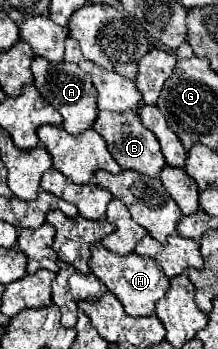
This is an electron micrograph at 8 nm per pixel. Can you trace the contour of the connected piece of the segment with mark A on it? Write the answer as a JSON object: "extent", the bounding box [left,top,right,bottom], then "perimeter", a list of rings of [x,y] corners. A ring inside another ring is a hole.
{"extent":[32,56,98,134],"perimeter":[[[40,56],[32,62],[32,74],[34,74],[34,86],[38,92],[46,98],[48,104],[52,104],[64,118],[62,128],[70,134],[82,134],[94,126],[94,120],[98,118],[98,106],[96,106],[96,90],[92,86],[92,80],[78,64],[72,62],[48,62]]]}

